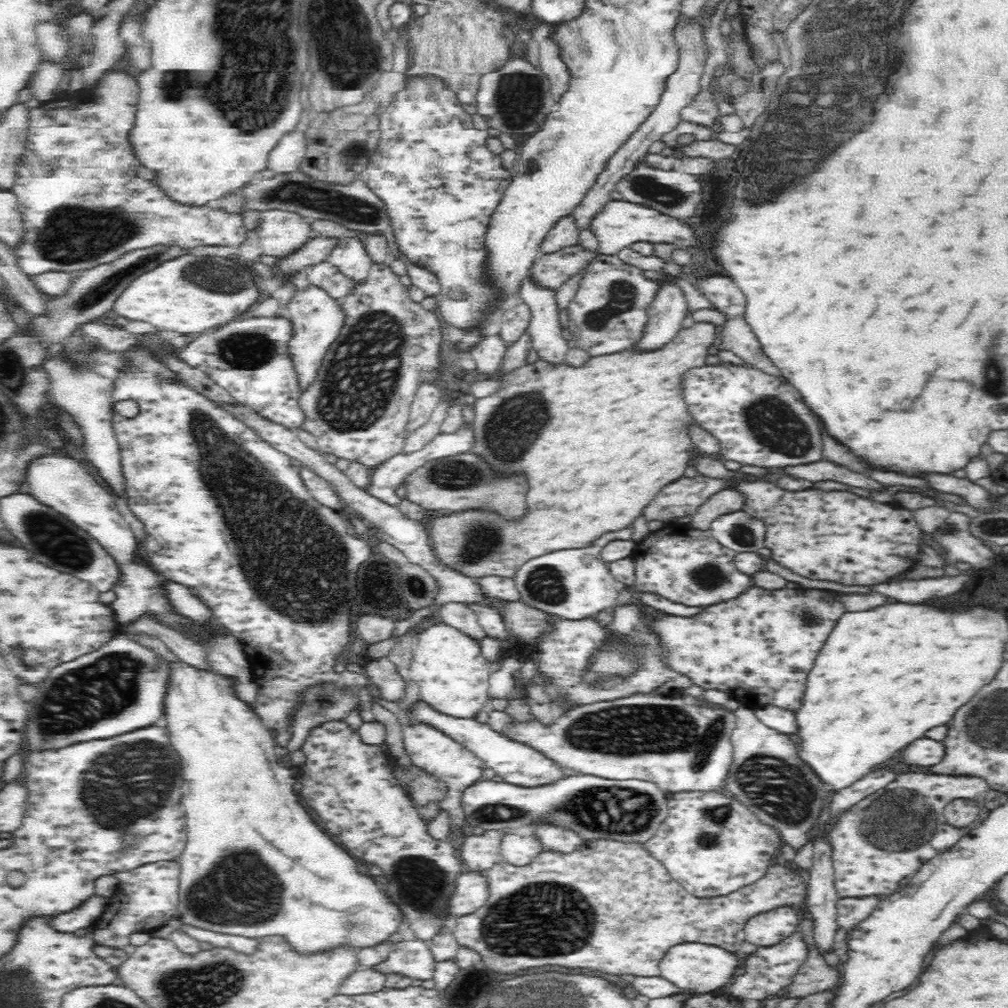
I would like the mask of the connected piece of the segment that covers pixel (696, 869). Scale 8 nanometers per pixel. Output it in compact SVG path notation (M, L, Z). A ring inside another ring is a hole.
M682 790L674 792L668 800L668 814L658 826L654 838L649 838L644 846L658 858L662 866L670 872L670 877L681 885L689 895L696 898L714 898L736 891L745 885L763 878L776 862L776 852L780 851L783 840L764 821L760 822L752 810L726 792L716 790Z

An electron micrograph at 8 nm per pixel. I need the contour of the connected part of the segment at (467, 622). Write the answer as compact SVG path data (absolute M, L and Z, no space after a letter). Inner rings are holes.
M446 603L438 614L440 614L442 624L465 634L472 640L480 641L486 638L486 633L478 624L477 616L474 616L469 608L464 608L461 603Z

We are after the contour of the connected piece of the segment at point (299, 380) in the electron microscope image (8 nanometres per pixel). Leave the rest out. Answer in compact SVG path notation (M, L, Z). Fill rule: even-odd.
M309 286L304 291L296 291L287 304L287 320L289 337L286 341L286 354L294 375L296 390L302 394L311 382L316 380L316 373L320 366L322 356L327 351L329 344L335 340L340 332L341 312L338 302L328 299L326 293L320 289Z

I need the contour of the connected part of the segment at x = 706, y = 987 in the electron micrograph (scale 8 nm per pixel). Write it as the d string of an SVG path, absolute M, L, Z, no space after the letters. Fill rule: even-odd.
M688 941L667 948L667 951L660 957L657 967L660 970L659 976L677 990L692 990L696 994L704 994L704 992L716 993L718 987L726 986L738 962L740 962L740 955L718 948L716 945Z

